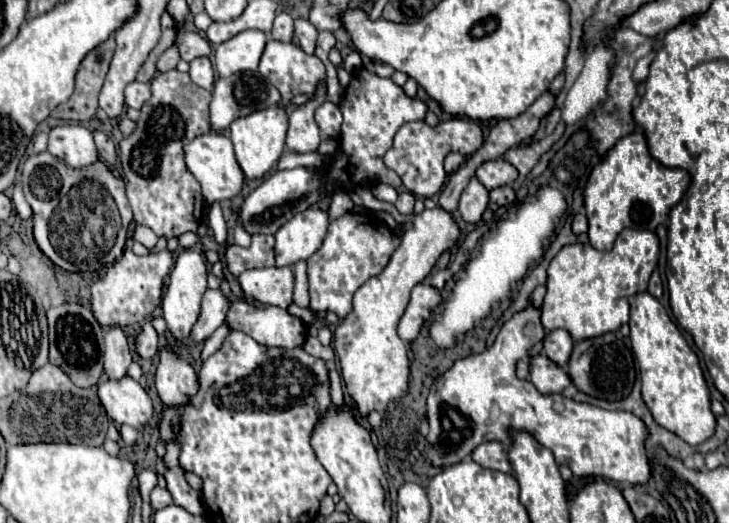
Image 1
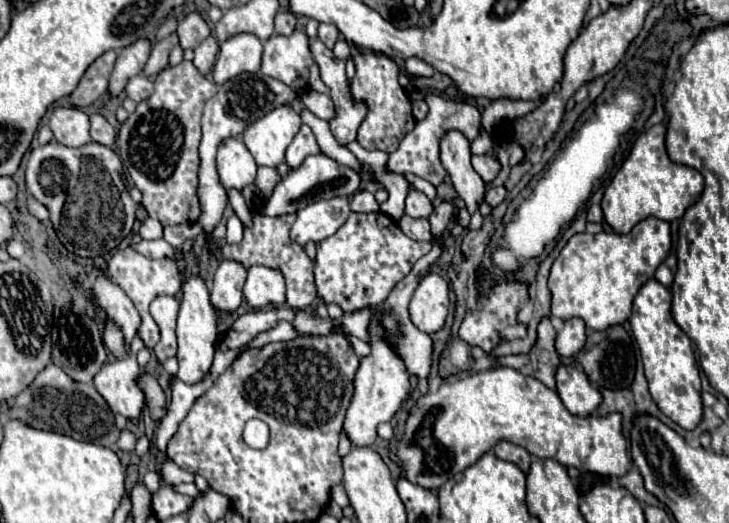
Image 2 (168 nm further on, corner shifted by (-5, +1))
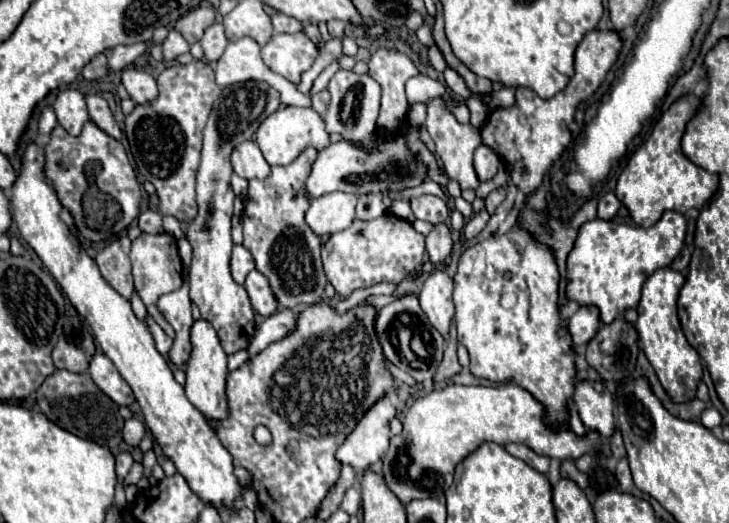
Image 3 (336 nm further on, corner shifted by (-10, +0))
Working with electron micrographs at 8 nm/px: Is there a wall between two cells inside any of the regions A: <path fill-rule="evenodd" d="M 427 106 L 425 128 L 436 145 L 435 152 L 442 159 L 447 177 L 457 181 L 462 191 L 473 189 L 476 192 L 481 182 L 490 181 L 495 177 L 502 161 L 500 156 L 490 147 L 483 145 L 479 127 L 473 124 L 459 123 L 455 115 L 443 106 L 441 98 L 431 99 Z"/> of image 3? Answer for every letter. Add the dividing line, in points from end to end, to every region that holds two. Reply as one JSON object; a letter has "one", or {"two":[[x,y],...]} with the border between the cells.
{"A":{"two":[[482,144],[473,151],[472,155],[473,169],[480,182]]}}

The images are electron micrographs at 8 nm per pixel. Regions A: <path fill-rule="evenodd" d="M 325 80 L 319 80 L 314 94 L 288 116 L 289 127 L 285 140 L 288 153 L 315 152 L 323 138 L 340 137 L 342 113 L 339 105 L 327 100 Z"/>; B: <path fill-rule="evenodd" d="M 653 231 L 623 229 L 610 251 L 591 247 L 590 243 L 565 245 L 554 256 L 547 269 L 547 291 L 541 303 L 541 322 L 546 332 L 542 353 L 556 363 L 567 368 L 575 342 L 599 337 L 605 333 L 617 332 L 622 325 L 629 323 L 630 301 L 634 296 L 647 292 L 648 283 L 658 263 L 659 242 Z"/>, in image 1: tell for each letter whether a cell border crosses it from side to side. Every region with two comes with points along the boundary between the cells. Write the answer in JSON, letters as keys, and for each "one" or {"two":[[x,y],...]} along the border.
{"A":{"two":[[327,100],[314,112],[315,122],[323,137]]},"B":{"two":[[547,332],[554,328],[564,329],[569,334],[573,343]]}}

